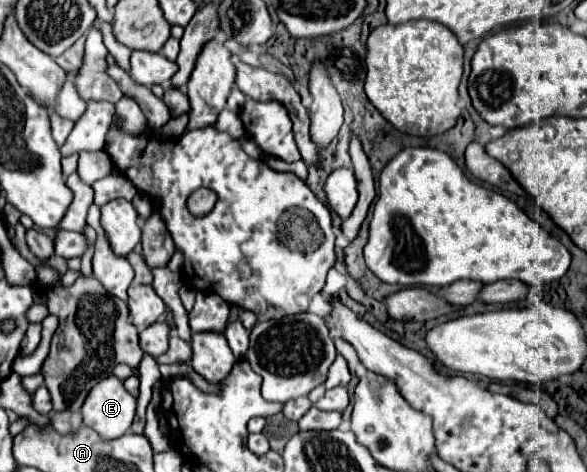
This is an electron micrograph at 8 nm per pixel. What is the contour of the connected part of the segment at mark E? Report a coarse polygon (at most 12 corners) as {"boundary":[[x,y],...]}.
{"boundary":[[108,375],[80,411],[102,439],[132,425],[136,397]]}

